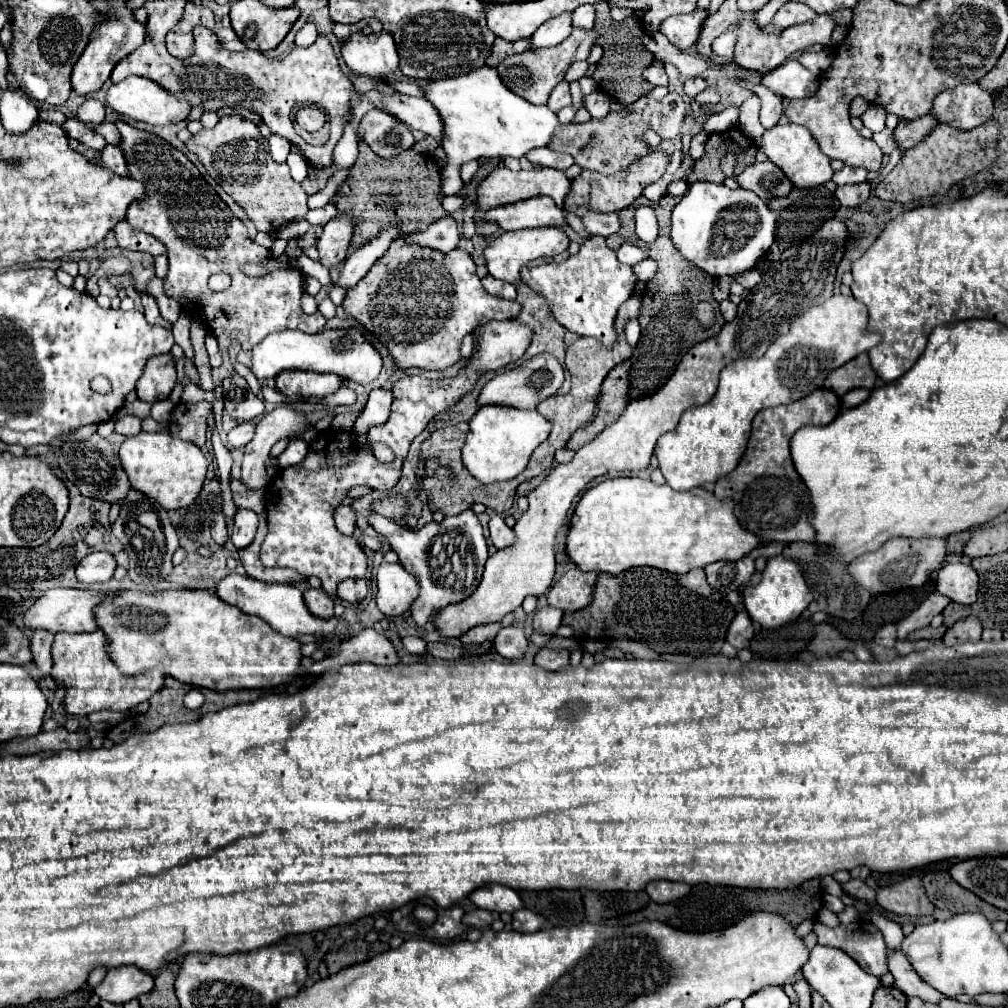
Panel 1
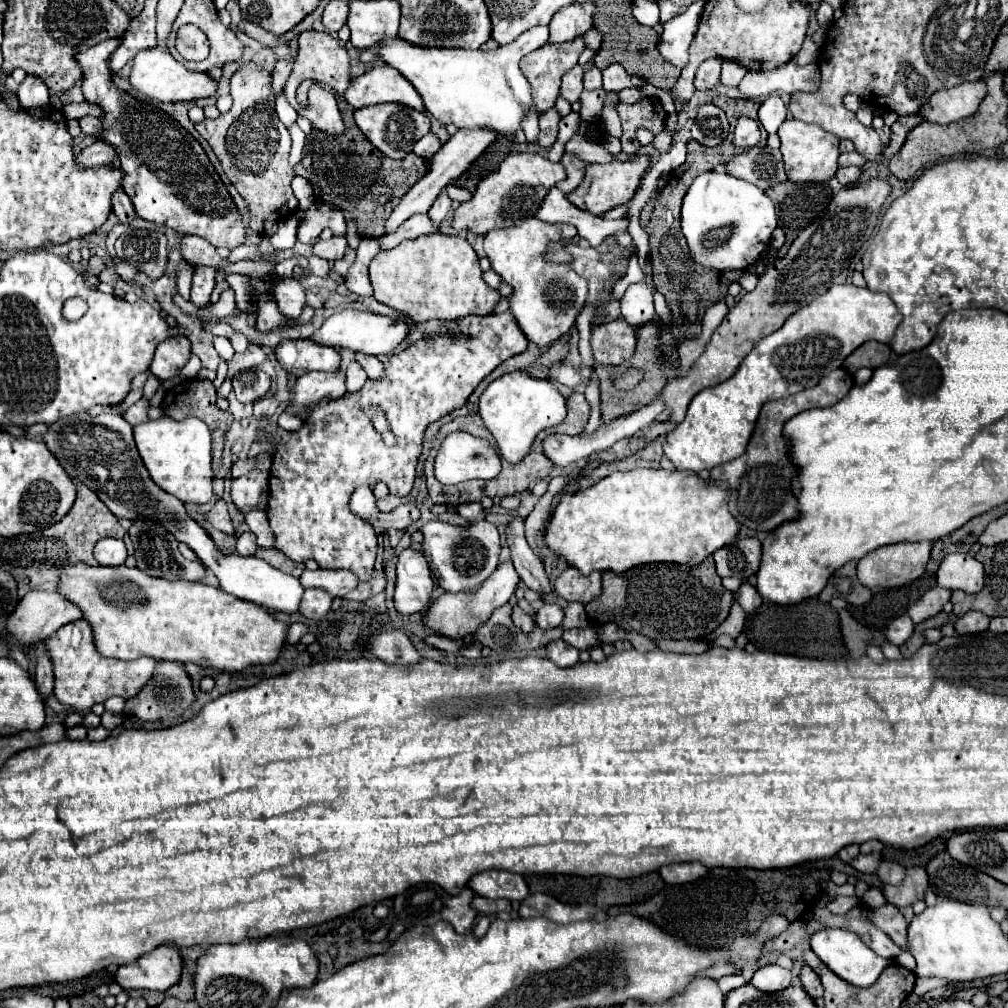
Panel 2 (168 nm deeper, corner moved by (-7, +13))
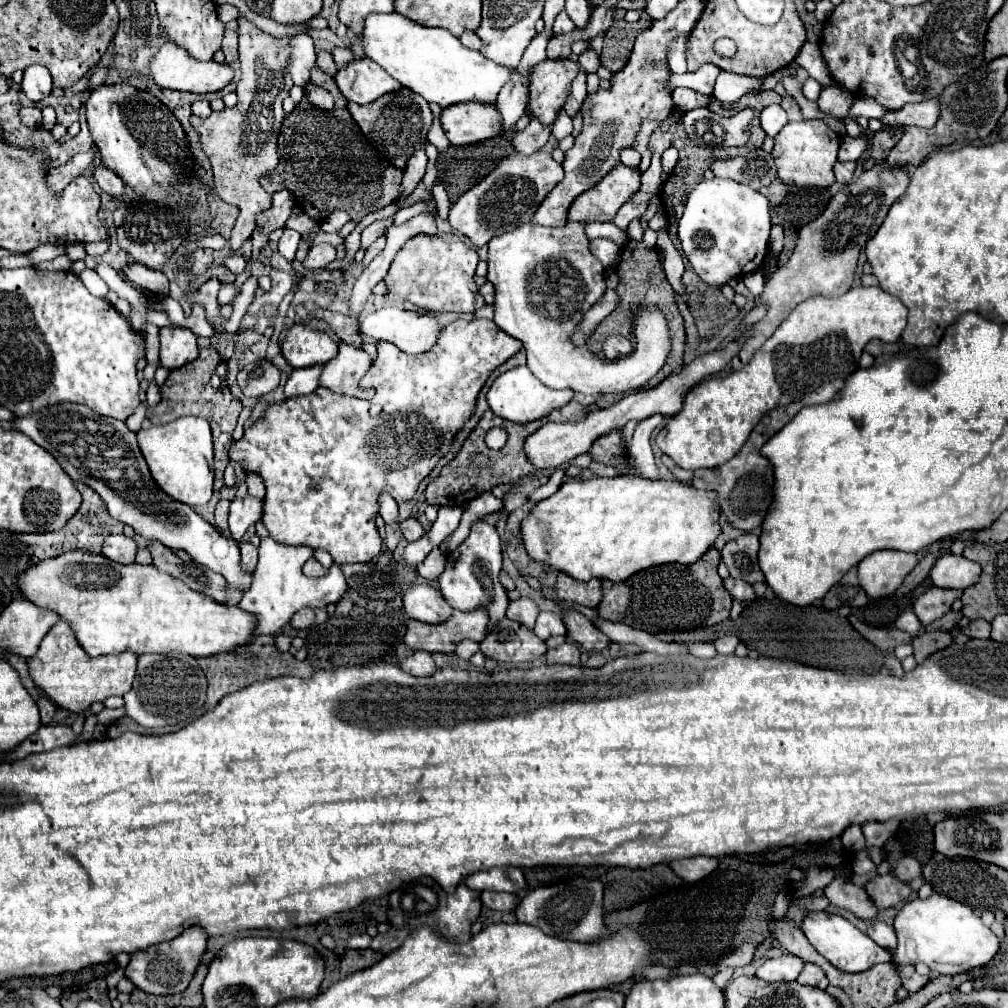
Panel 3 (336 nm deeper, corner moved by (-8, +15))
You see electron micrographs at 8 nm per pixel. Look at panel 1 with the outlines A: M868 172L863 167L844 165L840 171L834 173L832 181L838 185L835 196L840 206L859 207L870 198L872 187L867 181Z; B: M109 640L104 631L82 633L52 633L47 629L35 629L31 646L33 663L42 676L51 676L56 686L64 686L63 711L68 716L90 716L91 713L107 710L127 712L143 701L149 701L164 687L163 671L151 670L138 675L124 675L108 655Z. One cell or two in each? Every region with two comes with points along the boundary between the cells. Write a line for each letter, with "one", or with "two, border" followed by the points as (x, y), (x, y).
A: two, border (866, 181), (852, 183), (838, 186)
B: two, border (55, 634), (50, 652), (52, 660), (51, 675)

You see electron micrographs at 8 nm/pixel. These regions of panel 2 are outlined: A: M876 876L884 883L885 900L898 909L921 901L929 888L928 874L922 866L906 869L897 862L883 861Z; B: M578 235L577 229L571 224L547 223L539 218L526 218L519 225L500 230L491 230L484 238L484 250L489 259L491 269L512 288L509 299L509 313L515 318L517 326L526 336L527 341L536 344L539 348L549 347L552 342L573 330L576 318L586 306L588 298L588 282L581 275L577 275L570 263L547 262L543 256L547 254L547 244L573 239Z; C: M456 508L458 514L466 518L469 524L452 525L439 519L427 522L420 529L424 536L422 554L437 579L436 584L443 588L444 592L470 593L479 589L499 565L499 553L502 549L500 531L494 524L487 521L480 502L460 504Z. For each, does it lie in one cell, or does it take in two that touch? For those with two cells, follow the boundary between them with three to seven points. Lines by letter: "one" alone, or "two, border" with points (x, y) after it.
A: two, border (906, 869), (901, 882), (898, 884), (884, 884)
B: one
C: one

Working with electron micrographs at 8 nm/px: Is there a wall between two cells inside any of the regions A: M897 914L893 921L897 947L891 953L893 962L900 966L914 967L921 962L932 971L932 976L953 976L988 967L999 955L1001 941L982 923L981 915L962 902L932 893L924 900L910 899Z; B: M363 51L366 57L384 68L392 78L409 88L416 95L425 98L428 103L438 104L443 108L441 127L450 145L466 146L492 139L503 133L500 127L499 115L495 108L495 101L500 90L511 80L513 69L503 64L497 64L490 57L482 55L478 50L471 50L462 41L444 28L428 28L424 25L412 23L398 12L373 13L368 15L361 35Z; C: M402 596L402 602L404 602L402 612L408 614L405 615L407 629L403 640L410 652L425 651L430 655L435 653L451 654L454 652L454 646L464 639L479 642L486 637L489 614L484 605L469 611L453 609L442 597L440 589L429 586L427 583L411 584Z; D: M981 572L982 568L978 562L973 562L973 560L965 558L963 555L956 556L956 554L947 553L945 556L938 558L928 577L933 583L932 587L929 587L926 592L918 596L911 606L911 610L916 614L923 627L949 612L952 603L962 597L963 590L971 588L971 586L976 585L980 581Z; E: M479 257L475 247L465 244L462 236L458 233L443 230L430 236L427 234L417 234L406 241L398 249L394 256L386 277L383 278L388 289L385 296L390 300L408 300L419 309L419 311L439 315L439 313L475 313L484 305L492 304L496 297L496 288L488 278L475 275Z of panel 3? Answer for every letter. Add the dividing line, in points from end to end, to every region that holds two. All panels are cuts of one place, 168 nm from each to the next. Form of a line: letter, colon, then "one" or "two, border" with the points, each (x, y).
A: one
B: two, border (494, 104), (464, 102), (456, 103), (443, 109)
C: two, border (453, 609), (448, 617), (440, 623), (429, 623), (412, 618), (406, 619)
D: two, border (933, 585), (944, 588), (957, 588), (962, 591)
E: two, border (475, 275), (473, 279), (486, 304)

